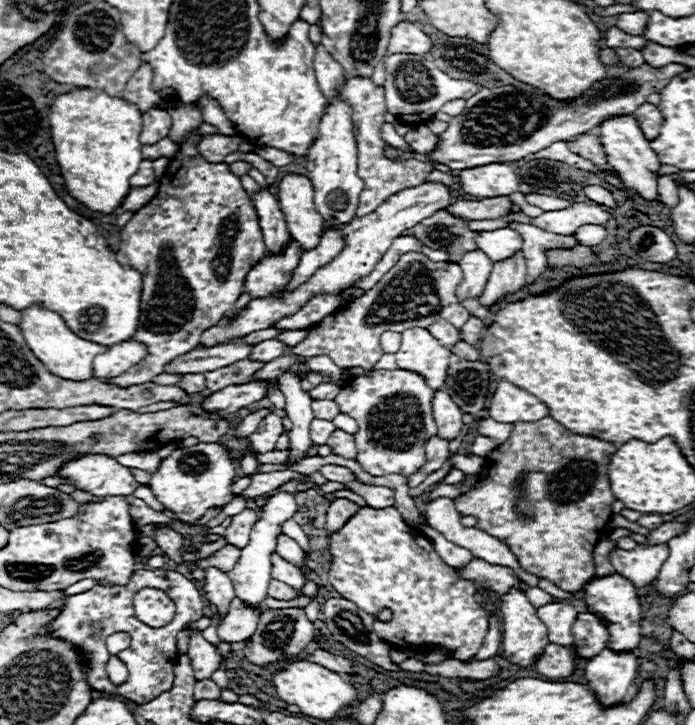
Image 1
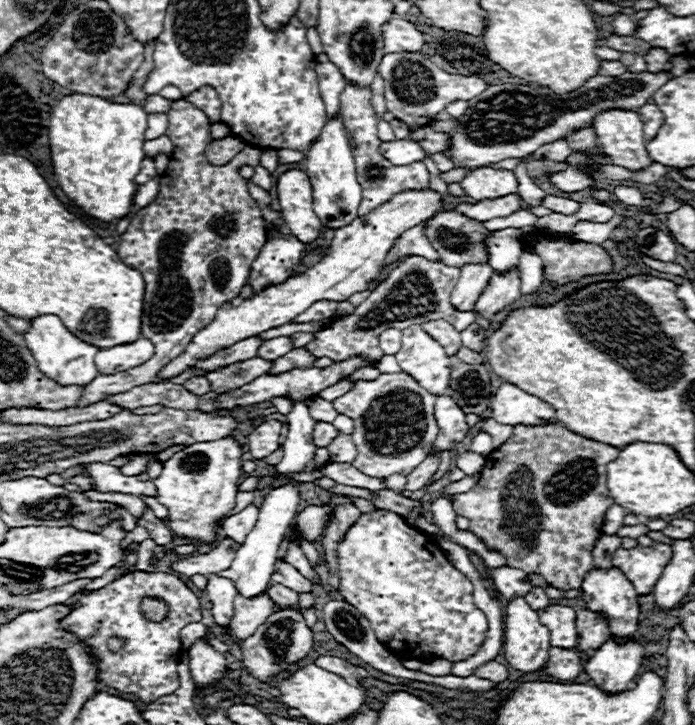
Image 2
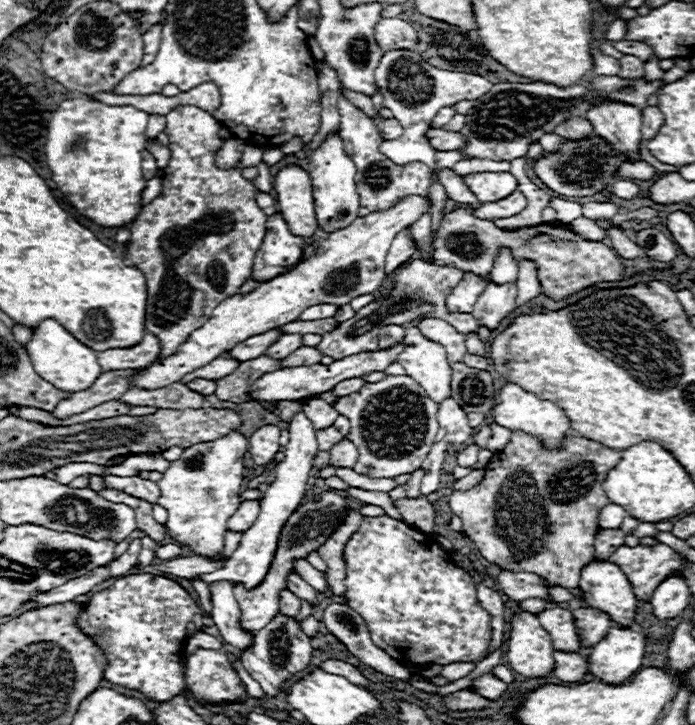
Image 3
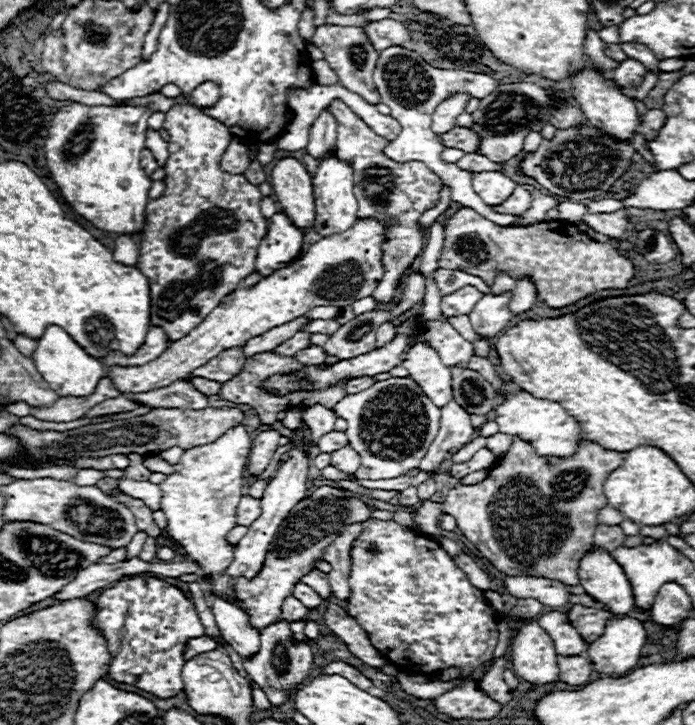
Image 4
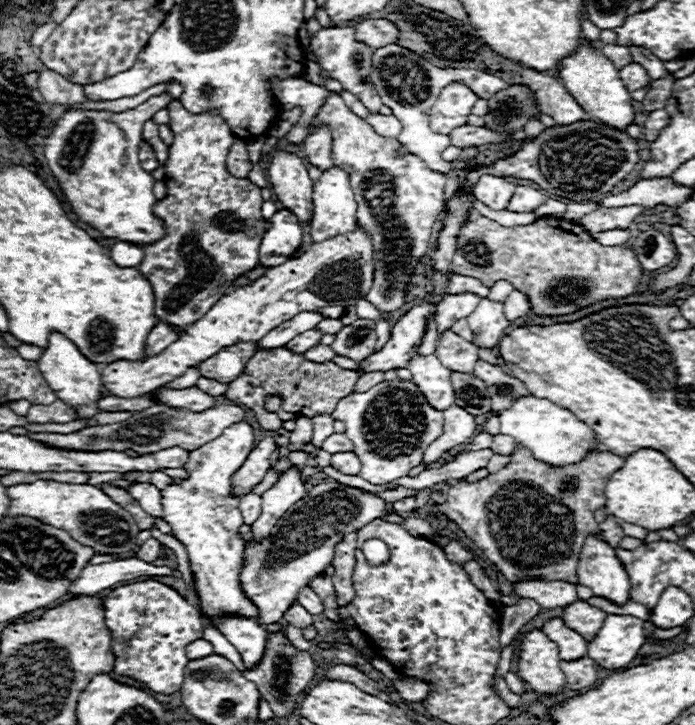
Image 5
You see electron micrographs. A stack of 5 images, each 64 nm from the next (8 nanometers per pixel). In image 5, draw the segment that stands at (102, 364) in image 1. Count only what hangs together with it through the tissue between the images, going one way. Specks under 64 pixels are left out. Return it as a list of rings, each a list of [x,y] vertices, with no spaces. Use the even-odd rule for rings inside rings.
[[[158,322],[158,324],[154,326],[154,330],[148,334],[144,358],[146,358],[146,356],[150,358],[150,356],[162,352],[162,350],[164,350],[166,346],[170,346],[170,342],[174,342],[178,336],[180,336],[180,334],[178,334],[172,326],[168,326],[168,324],[164,324],[164,322]]]

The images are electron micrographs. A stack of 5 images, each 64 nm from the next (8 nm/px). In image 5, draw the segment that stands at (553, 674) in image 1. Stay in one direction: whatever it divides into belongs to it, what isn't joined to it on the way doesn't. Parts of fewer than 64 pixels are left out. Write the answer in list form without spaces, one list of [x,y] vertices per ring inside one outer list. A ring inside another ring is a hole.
[[[580,658],[574,662],[562,662],[562,672],[568,678],[570,690],[584,690],[594,688],[598,682],[598,670],[596,662],[590,658]]]

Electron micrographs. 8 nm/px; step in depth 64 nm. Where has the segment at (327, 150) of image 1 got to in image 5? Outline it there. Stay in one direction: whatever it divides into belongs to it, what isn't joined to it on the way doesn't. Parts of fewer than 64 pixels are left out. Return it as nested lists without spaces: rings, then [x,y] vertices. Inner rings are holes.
[[[338,166],[322,172],[320,180],[314,184],[314,194],[312,194],[312,204],[314,204],[314,214],[312,220],[308,222],[308,234],[312,236],[314,242],[328,240],[338,234],[348,234],[356,230],[356,200],[354,192],[350,186],[350,178],[344,170]]]

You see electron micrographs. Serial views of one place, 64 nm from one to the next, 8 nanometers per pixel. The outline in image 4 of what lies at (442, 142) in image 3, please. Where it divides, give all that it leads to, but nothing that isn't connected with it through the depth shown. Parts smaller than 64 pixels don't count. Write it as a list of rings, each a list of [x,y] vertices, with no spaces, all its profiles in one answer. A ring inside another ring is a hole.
[[[454,128],[446,134],[442,134],[442,140],[446,142],[448,148],[454,146],[464,152],[476,152],[478,144],[480,144],[480,136],[476,132],[472,132],[470,128]]]

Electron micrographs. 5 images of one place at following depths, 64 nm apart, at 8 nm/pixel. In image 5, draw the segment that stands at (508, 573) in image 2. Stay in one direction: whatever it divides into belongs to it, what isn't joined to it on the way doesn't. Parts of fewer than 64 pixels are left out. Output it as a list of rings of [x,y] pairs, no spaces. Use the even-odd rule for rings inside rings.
[[[524,580],[514,584],[516,594],[538,602],[542,608],[564,608],[578,600],[578,584],[570,582],[544,582],[544,580]]]

